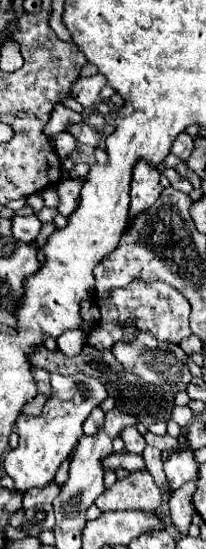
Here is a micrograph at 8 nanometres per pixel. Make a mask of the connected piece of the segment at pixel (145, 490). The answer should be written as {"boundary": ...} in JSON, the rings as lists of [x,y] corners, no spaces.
{"boundary":[[[138,471],[130,473],[124,479],[118,479],[94,503],[100,511],[124,511],[124,509],[154,511],[160,507],[162,495],[152,475],[148,471]]]}

